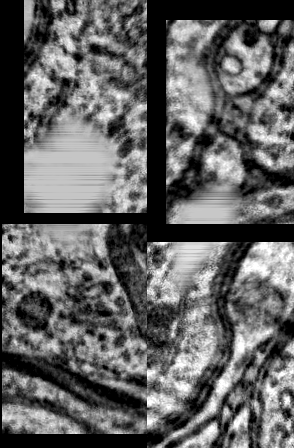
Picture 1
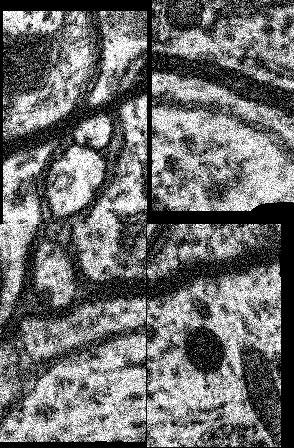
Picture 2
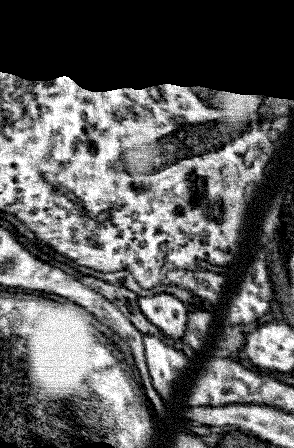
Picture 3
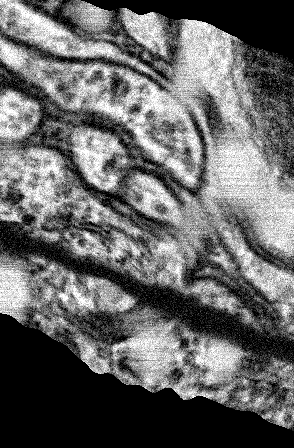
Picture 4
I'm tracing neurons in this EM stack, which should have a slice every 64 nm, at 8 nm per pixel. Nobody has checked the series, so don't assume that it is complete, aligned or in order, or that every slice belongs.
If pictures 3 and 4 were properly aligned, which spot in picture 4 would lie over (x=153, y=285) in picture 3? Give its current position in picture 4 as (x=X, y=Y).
(x=164, y=237)

